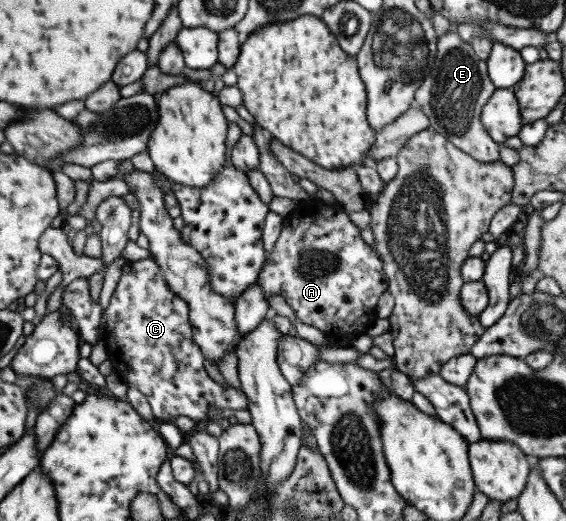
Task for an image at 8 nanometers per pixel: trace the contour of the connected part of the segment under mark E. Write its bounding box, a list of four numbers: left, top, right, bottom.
[414,28,502,162]

